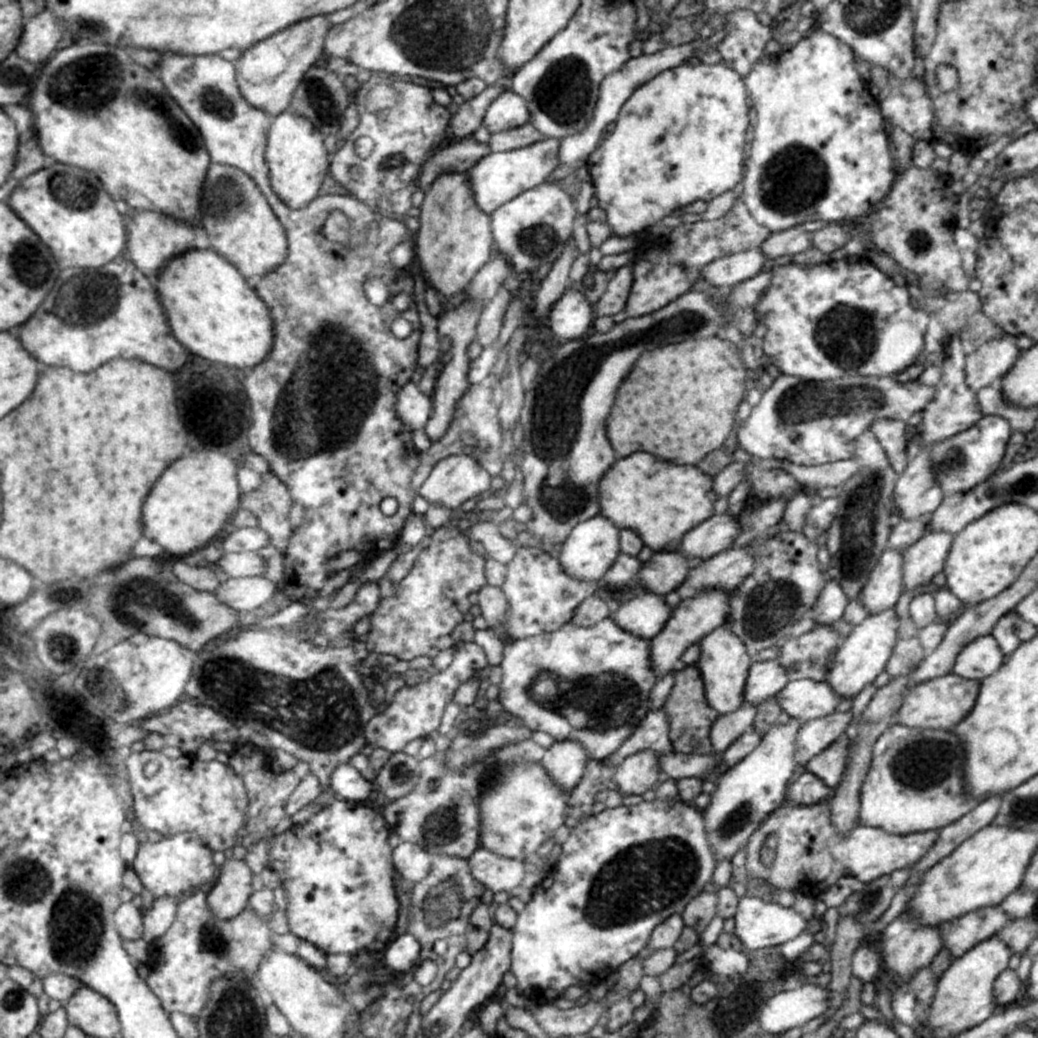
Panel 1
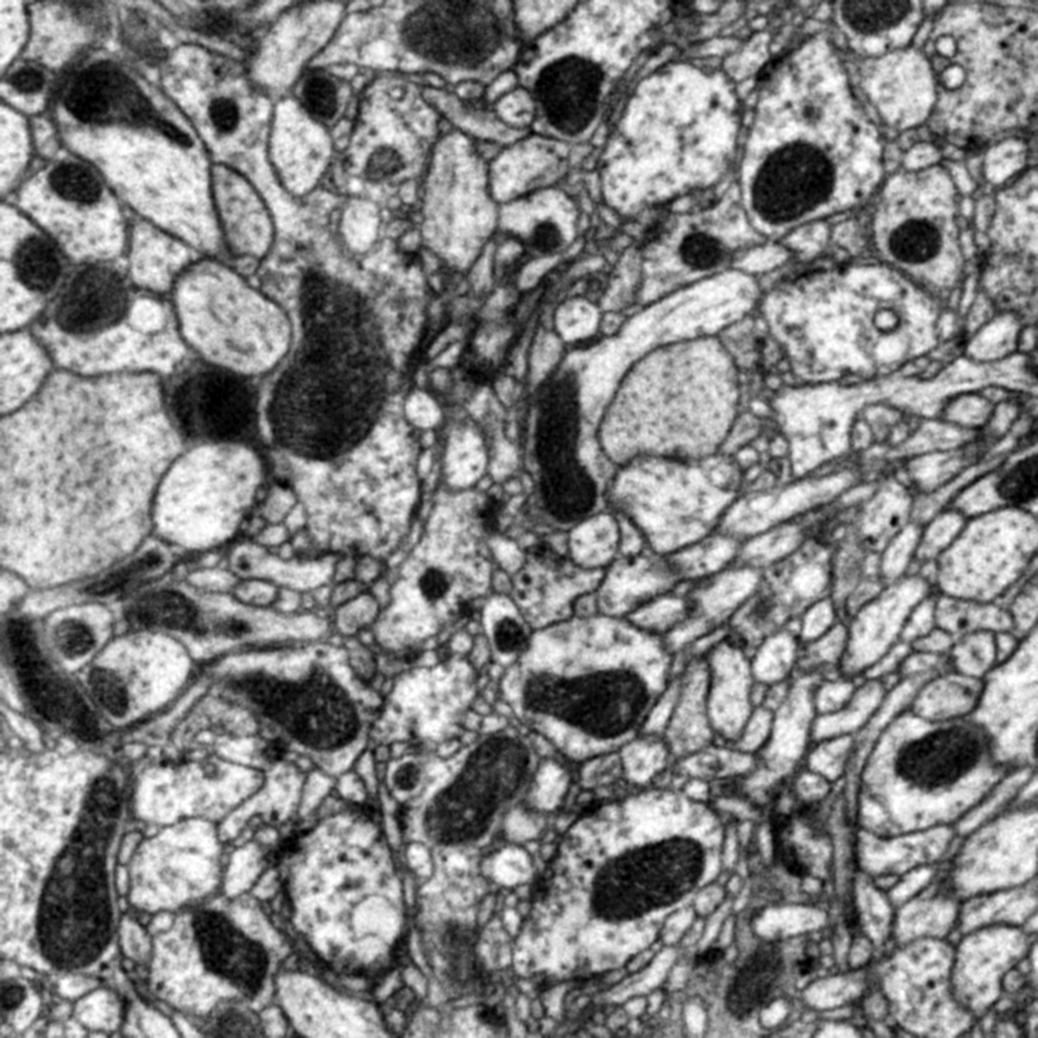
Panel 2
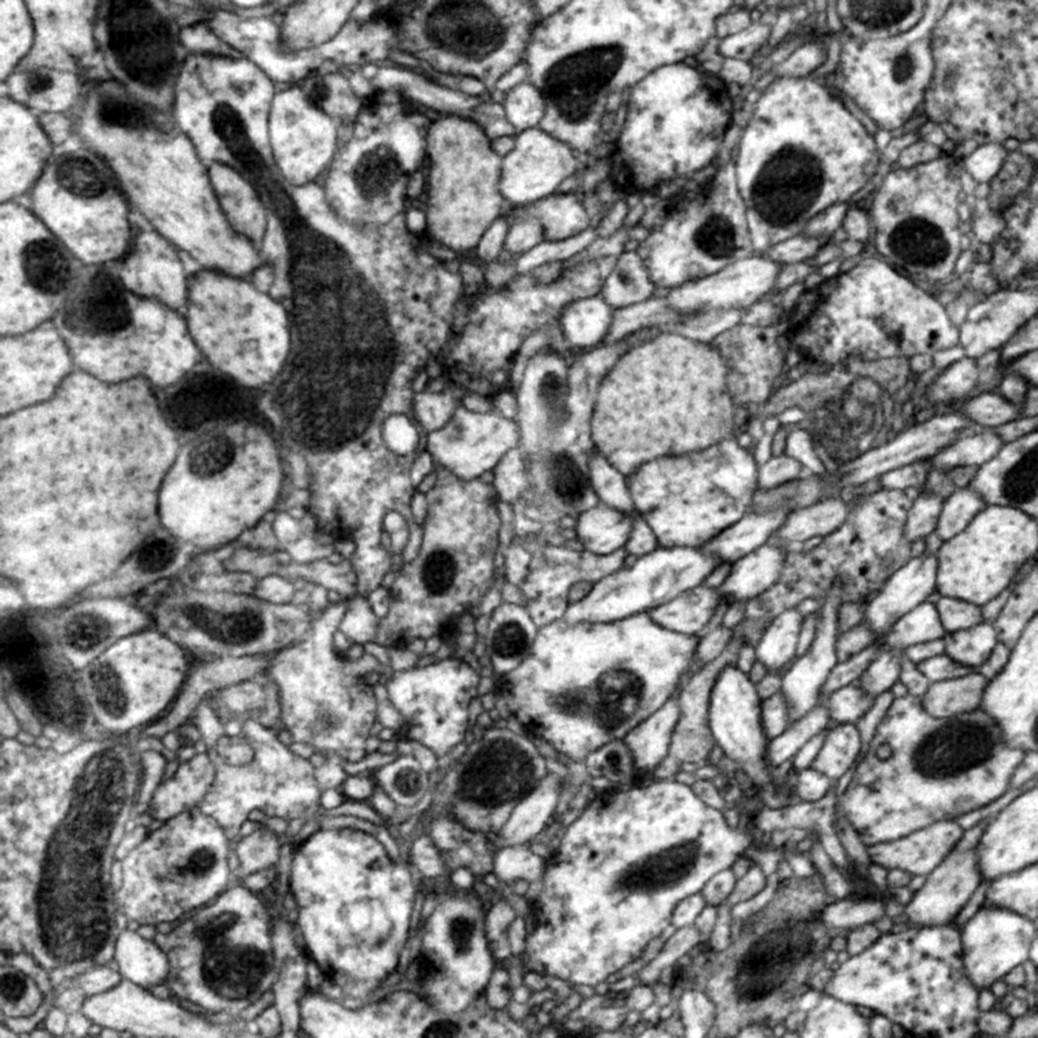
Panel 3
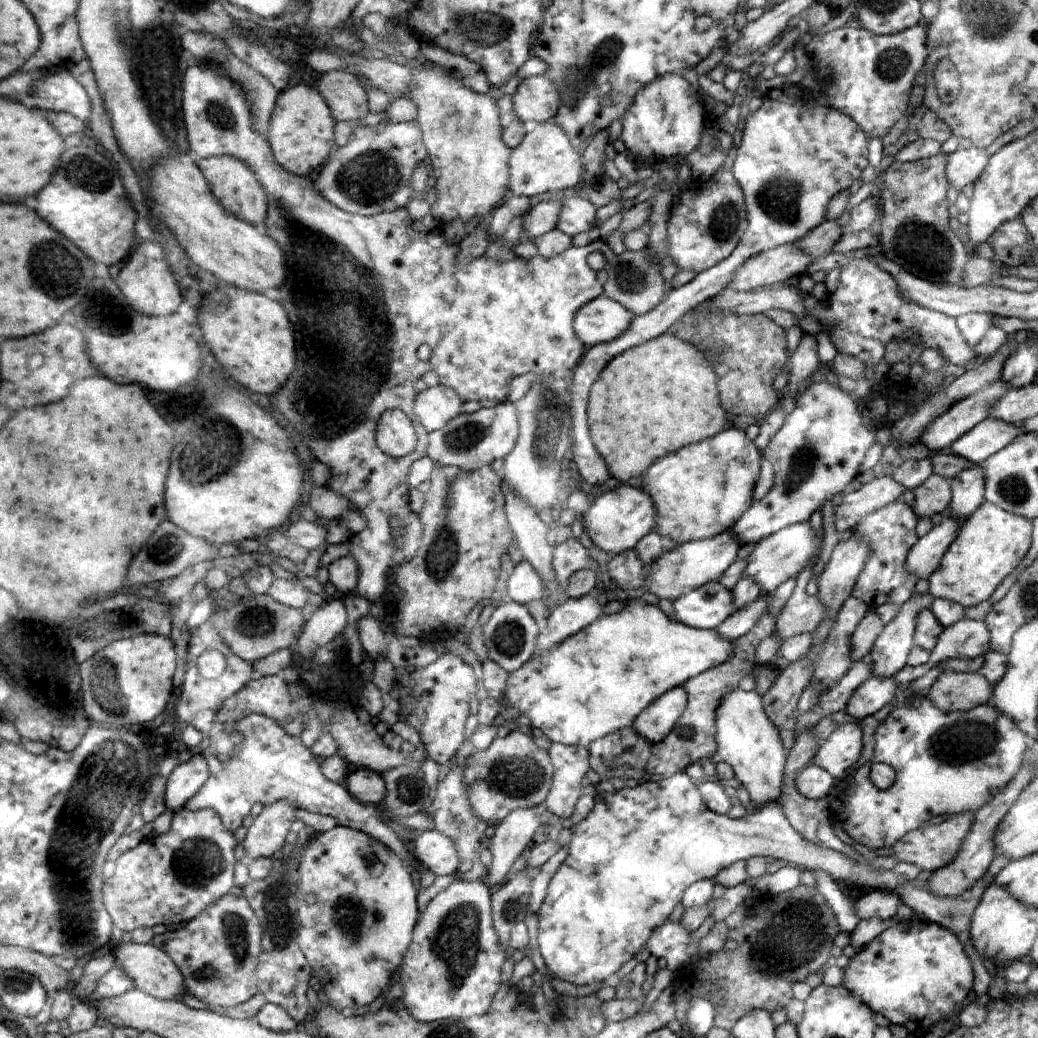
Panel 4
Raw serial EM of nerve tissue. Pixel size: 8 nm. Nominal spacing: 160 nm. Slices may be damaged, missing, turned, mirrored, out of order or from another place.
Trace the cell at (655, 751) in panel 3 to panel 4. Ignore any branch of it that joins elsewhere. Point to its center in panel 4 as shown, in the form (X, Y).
(655, 723)

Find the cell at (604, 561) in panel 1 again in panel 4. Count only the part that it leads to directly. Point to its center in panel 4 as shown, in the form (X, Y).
(615, 523)

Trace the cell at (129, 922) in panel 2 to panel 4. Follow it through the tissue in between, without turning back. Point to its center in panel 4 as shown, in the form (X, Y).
(154, 972)

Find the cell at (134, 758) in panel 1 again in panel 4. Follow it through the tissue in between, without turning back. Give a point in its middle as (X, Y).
(186, 780)

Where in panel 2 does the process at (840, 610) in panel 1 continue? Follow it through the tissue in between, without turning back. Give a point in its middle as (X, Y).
(821, 617)

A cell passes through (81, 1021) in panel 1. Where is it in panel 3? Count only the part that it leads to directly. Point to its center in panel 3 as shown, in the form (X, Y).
(128, 1007)

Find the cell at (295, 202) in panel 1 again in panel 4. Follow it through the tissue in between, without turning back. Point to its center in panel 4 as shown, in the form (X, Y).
(301, 131)

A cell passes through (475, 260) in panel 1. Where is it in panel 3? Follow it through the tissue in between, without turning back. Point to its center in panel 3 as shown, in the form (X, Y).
(464, 191)

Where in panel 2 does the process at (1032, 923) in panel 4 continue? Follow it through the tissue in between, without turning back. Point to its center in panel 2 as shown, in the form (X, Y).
(981, 960)

